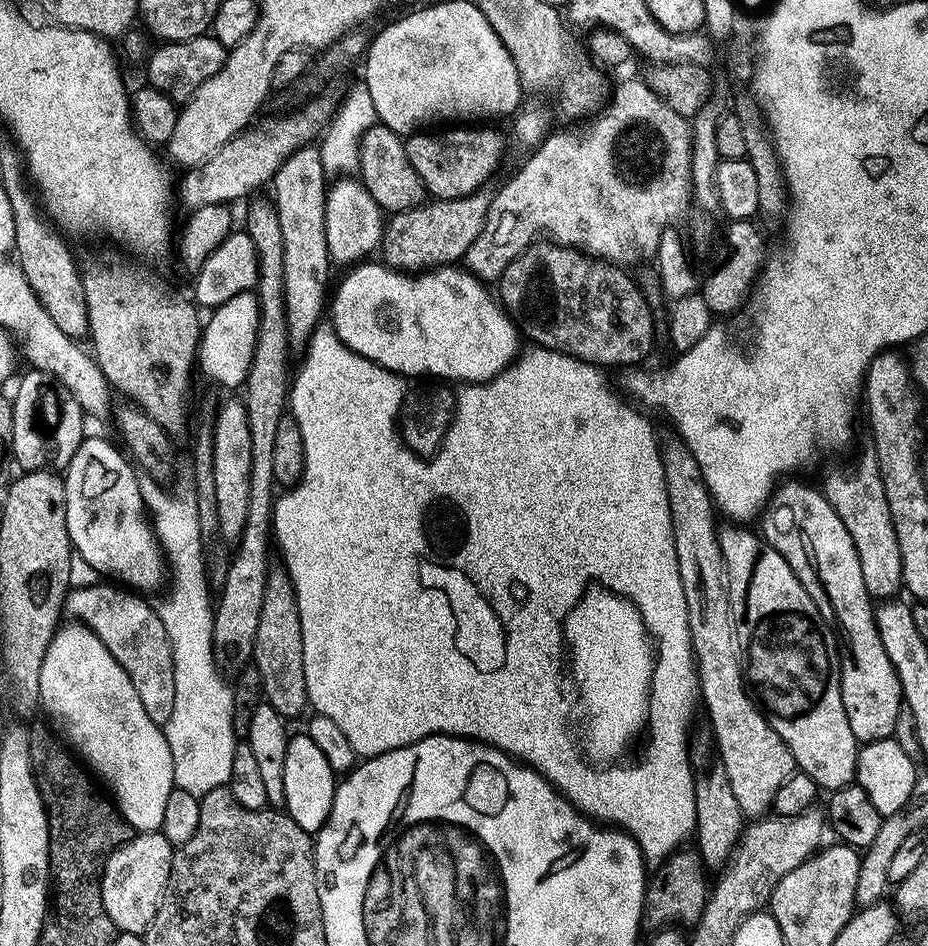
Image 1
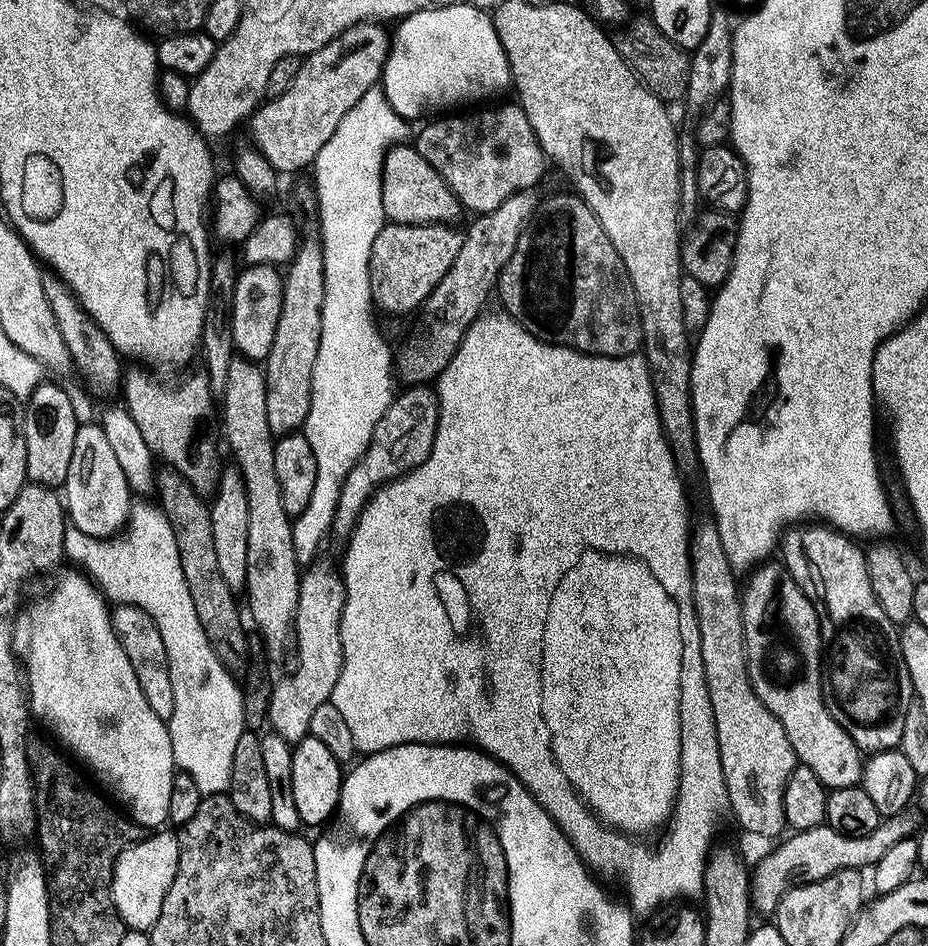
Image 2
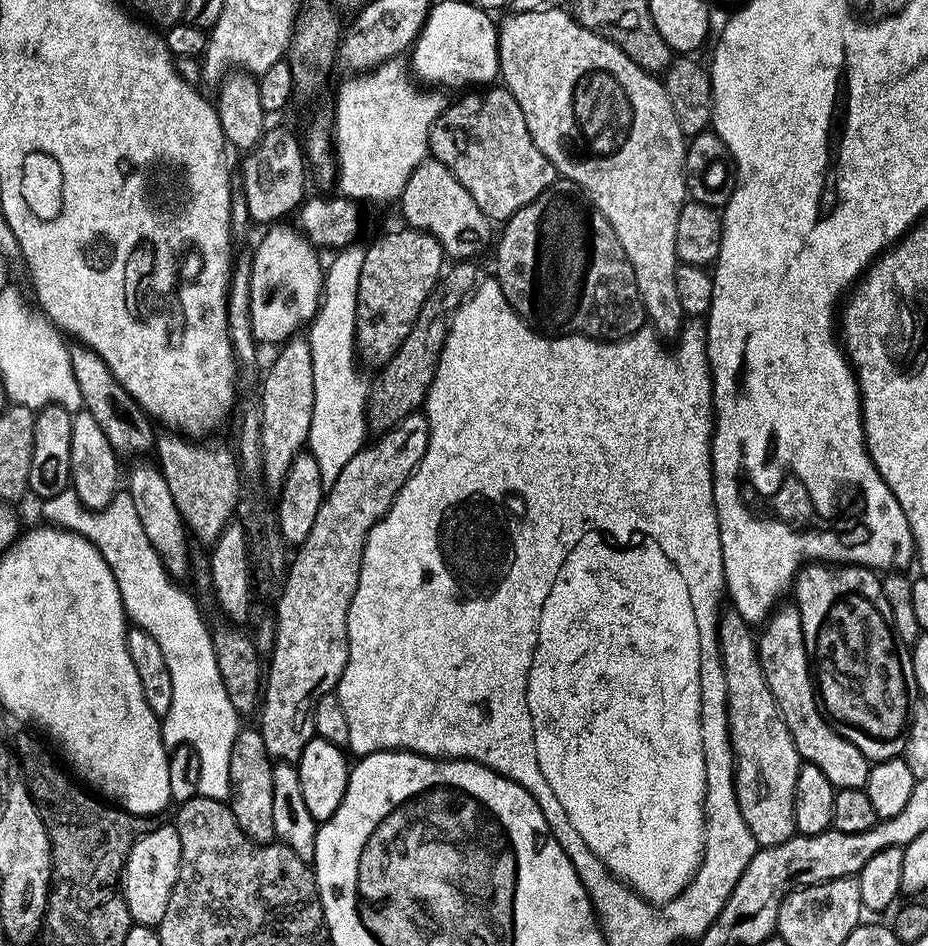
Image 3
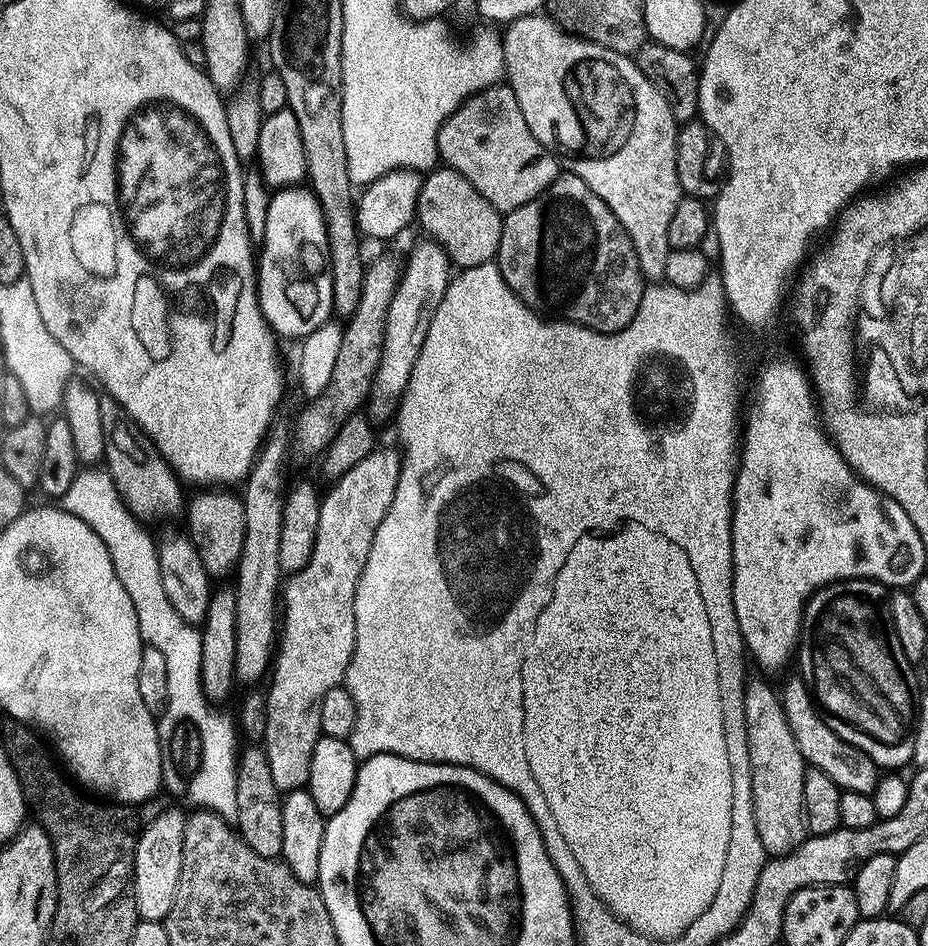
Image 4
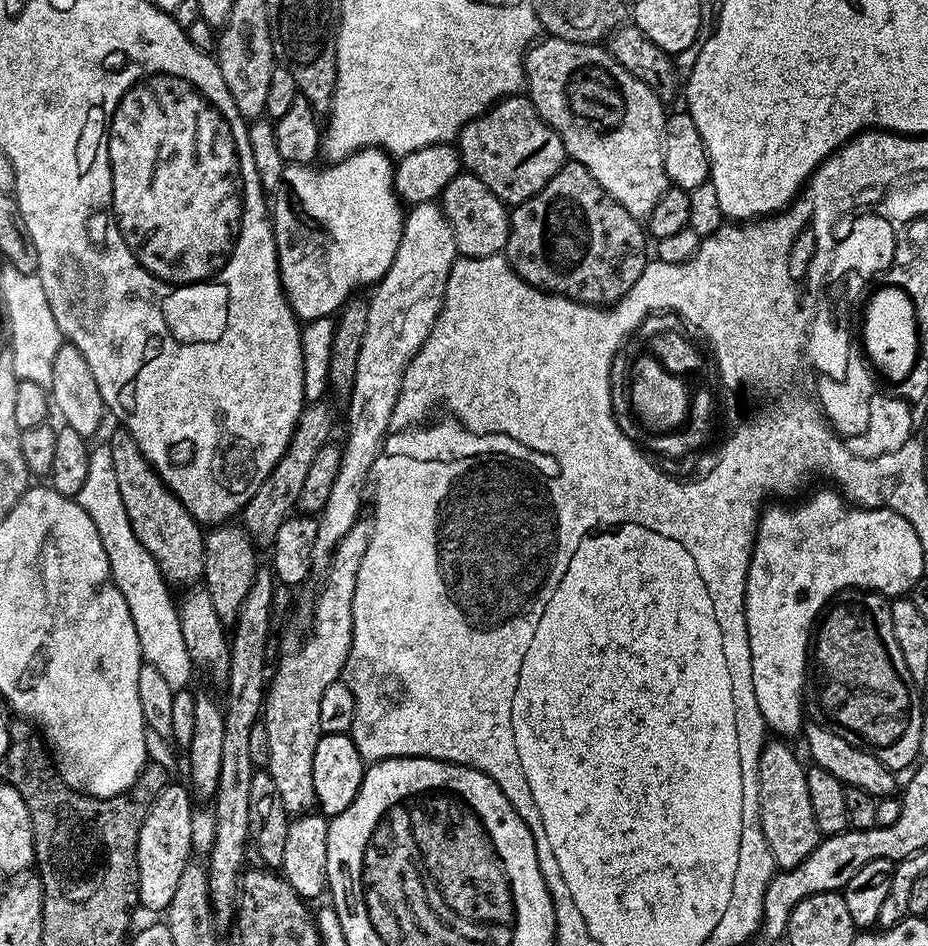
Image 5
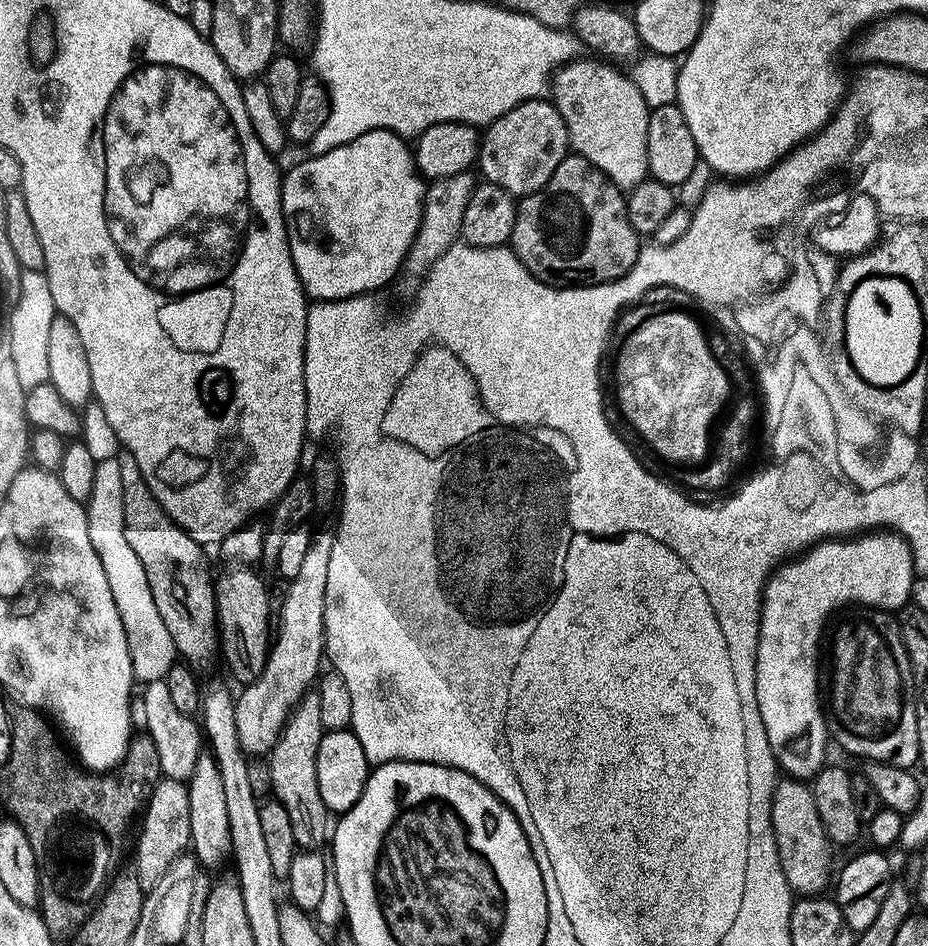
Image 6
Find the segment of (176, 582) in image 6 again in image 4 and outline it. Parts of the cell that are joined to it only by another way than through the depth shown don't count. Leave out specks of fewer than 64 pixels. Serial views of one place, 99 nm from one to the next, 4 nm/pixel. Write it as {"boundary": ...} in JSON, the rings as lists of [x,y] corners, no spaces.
{"boundary":[[[101,395],[100,409],[104,427],[103,463],[125,506],[141,522],[168,520],[179,512],[181,515],[186,508],[185,489],[154,441],[132,421],[130,413],[113,396]]]}

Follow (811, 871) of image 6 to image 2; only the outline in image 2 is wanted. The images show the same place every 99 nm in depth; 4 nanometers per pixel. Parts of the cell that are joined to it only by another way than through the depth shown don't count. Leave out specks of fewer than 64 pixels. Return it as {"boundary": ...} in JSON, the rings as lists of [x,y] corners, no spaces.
{"boundary":[[[697,523],[690,537],[690,551],[692,553],[692,601],[694,602],[694,610],[698,618],[698,634],[700,635],[700,649],[702,650],[702,666],[706,674],[706,686],[710,694],[710,706],[714,710],[714,726],[716,727],[716,737],[718,738],[718,746],[720,747],[720,765],[722,766],[722,774],[725,778],[725,788],[728,791],[728,805],[731,815],[736,815],[736,820],[748,832],[753,832],[756,836],[776,836],[779,837],[780,831],[785,831],[784,811],[782,810],[782,794],[786,790],[786,778],[790,778],[790,774],[796,768],[798,763],[794,750],[790,746],[790,738],[786,738],[786,730],[782,730],[782,722],[778,722],[778,718],[774,718],[774,714],[770,714],[770,710],[766,710],[766,706],[762,706],[762,702],[758,698],[758,694],[754,694],[752,683],[748,677],[748,659],[744,653],[744,623],[742,622],[742,592],[736,588],[737,573],[733,572],[730,562],[726,558],[726,550],[722,550],[722,538],[718,538],[718,530],[715,523],[708,524]]]}

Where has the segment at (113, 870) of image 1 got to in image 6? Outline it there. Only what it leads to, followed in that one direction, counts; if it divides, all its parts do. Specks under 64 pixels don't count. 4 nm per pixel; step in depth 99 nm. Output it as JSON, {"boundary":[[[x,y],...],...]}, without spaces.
{"boundary":[[[162,778],[148,795],[148,802],[142,809],[140,837],[136,840],[136,868],[134,875],[141,884],[151,886],[160,881],[162,874],[170,870],[177,858],[185,855],[192,839],[190,830],[190,794],[183,780]]]}

